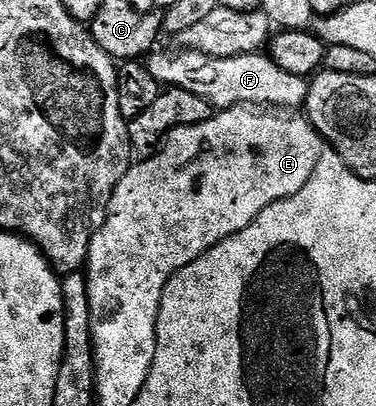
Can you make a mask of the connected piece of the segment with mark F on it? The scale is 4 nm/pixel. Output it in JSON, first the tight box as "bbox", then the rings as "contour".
{"bbox":[145,49,310,111],"contour":[[[182,49],[176,53],[149,54],[145,62],[158,84],[171,89],[192,91],[200,95],[215,110],[233,109],[236,105],[269,107],[274,111],[298,111],[305,106],[310,81],[300,75],[288,75],[265,52],[238,54],[230,58],[216,58],[198,50]]]}

